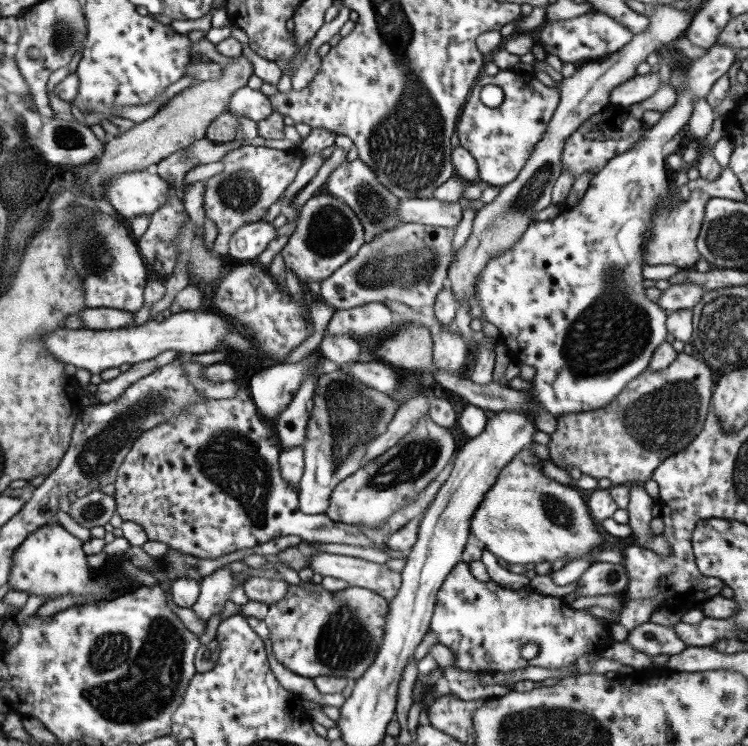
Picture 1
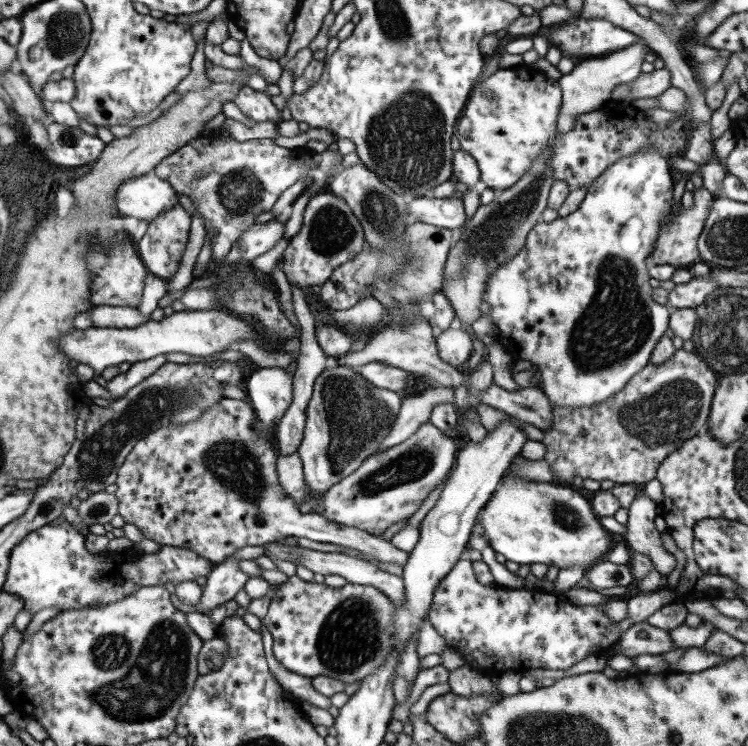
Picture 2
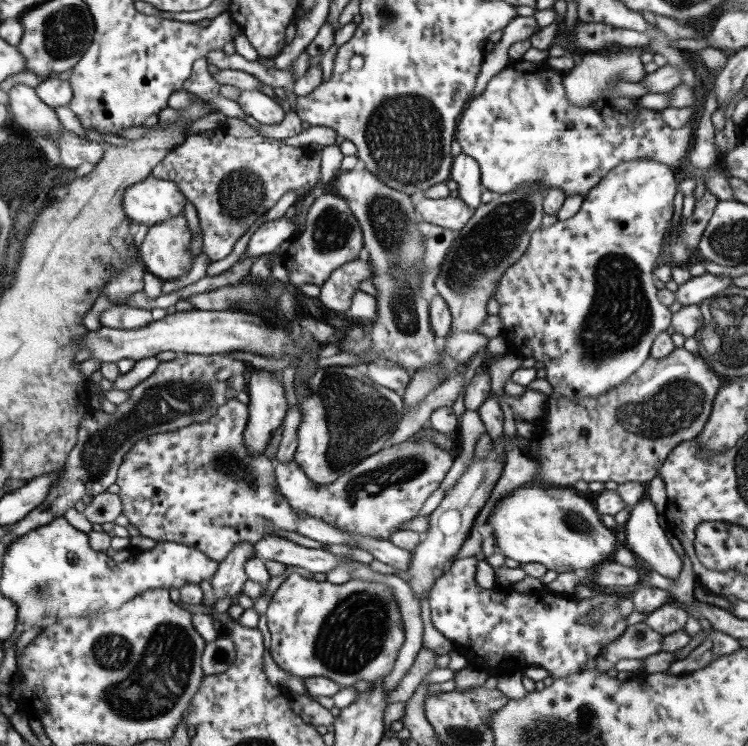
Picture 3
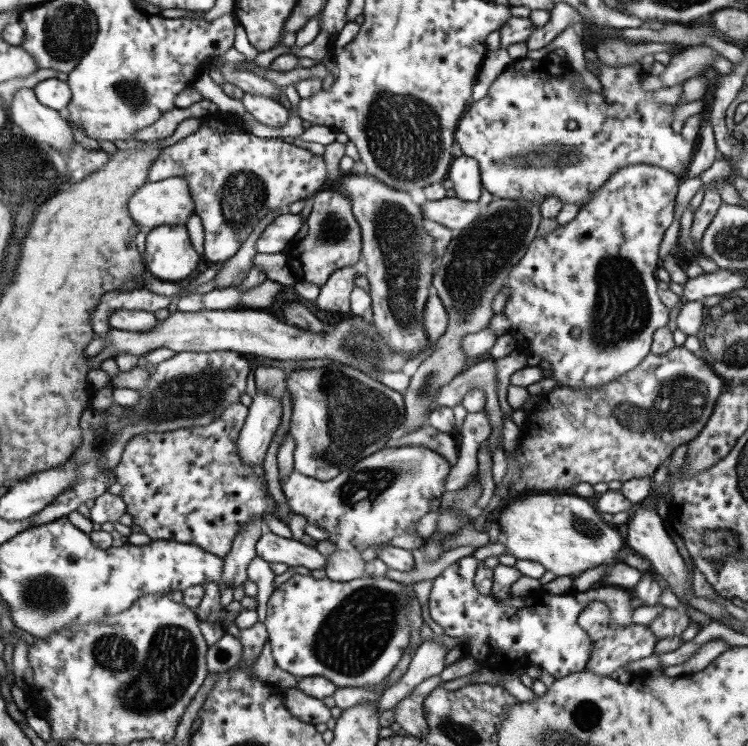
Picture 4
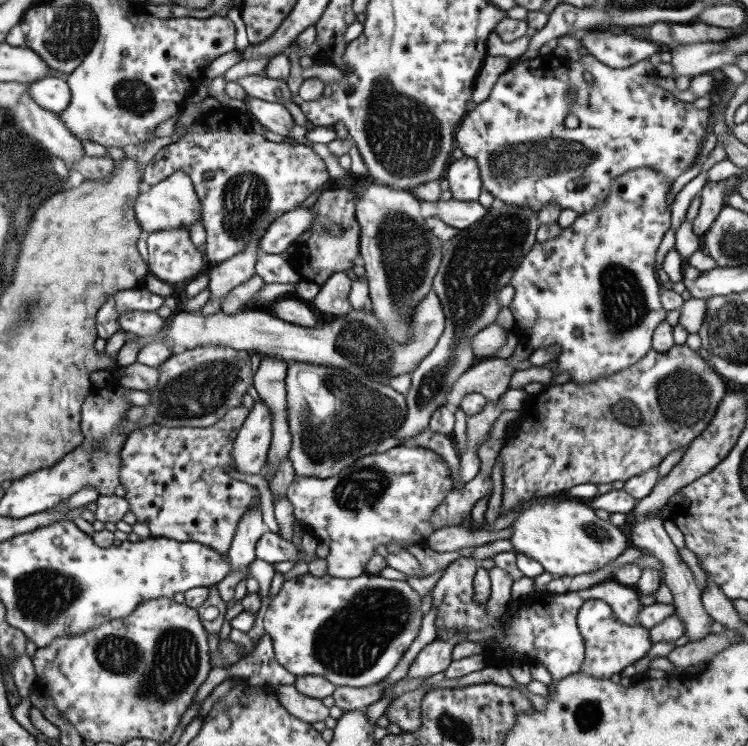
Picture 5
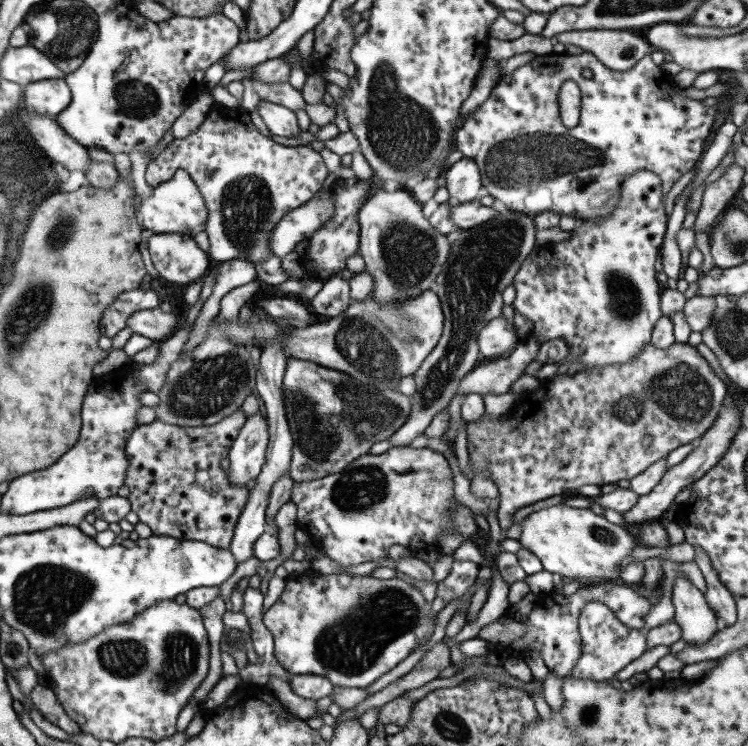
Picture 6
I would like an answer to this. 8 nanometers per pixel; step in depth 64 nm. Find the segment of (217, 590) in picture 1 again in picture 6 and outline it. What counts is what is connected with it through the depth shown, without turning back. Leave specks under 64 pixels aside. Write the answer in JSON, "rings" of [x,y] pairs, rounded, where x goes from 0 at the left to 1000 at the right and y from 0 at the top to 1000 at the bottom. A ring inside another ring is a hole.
{"rings":[[[372,453],[364,461],[358,461],[349,472],[342,500],[341,524],[348,528],[348,534],[353,538],[353,547],[356,547],[356,558],[358,559],[357,566],[360,567],[361,588],[354,610],[354,622],[350,625],[349,635],[344,639],[342,649],[334,655],[332,673],[329,673],[329,678],[326,678],[321,694],[318,694],[318,701],[311,714],[311,724],[306,736],[313,743],[316,753],[329,753],[332,748],[340,745],[338,733],[342,724],[358,712],[354,689],[361,670],[361,661],[364,661],[364,650],[376,641],[380,633],[385,633],[389,627],[394,591],[386,576],[377,517],[382,496],[382,483],[384,477],[382,472],[380,472],[380,464],[374,464]]]}

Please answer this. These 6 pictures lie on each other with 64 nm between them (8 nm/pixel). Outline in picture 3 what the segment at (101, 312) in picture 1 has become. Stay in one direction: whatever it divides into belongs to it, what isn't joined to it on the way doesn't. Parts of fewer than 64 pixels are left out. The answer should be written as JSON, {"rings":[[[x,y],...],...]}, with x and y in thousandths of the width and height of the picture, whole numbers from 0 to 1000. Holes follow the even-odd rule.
{"rings":[[[150,409],[134,420],[134,434],[142,440],[184,441],[203,432],[203,417],[174,412],[174,409]]]}

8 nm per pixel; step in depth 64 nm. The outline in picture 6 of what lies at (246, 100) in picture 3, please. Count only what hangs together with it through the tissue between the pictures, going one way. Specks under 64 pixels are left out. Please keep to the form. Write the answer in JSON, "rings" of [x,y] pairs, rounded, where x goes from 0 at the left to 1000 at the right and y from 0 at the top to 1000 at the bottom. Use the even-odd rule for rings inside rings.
{"rings":[[[349,134],[345,153],[365,181],[390,185],[402,177],[396,151],[381,142]]]}

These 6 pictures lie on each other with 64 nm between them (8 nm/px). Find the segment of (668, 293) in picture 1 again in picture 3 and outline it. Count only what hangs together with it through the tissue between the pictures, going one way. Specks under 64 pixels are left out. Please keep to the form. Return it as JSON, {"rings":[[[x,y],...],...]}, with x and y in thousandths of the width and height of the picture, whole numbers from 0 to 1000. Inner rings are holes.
{"rings":[[[948,363],[933,371],[924,370],[920,378],[914,378],[904,387],[904,405],[909,405],[912,410],[933,409],[941,399],[955,398],[957,393],[976,385],[979,385],[979,370],[969,370],[964,363]]]}

